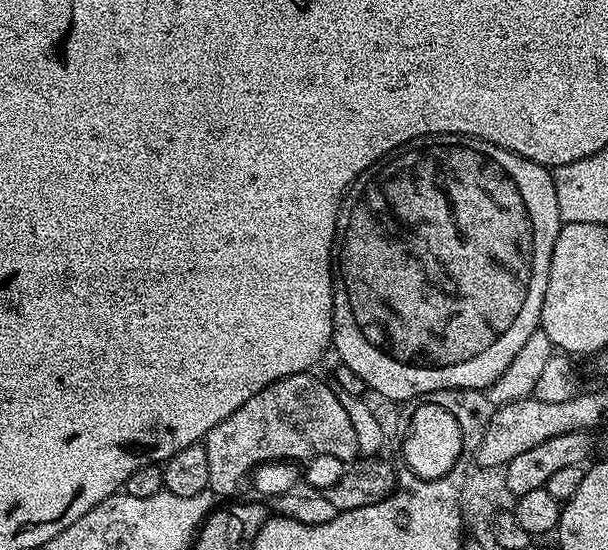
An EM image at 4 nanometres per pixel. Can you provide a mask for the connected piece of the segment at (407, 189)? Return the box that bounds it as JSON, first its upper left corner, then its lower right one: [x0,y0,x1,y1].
[332,134,563,402]

